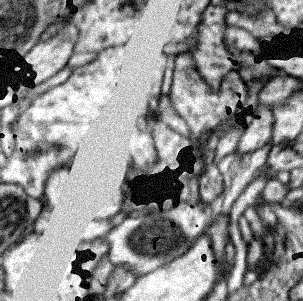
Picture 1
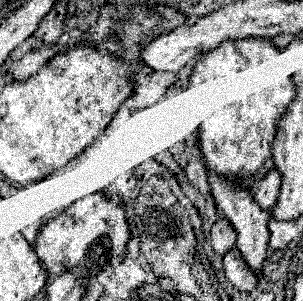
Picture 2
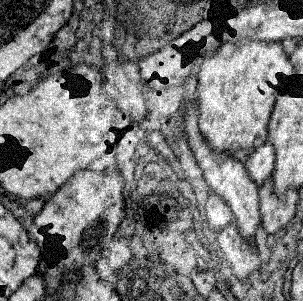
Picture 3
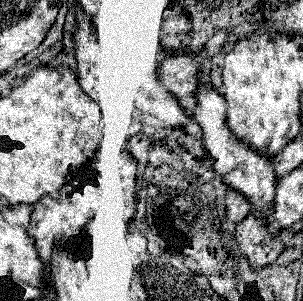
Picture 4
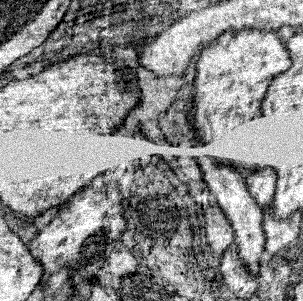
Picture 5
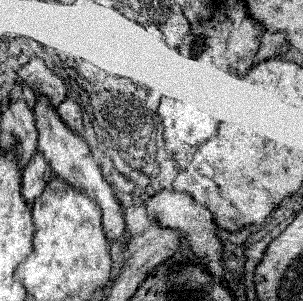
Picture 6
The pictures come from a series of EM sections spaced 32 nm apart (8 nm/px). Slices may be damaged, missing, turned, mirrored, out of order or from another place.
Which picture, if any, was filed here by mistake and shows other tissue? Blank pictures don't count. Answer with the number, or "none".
1

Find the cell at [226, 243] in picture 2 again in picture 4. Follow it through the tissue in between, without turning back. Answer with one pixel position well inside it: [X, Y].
[236, 210]

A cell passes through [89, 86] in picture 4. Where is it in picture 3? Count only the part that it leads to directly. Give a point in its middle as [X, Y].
[129, 95]

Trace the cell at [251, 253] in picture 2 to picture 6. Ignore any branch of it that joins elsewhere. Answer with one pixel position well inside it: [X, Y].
[71, 155]

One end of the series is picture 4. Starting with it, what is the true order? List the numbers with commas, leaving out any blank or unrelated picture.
4, 6, 3, 5, 2

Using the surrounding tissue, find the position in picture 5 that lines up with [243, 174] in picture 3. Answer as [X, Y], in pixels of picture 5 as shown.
[245, 187]

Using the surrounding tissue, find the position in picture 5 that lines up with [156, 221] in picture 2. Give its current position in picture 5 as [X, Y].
[150, 211]

